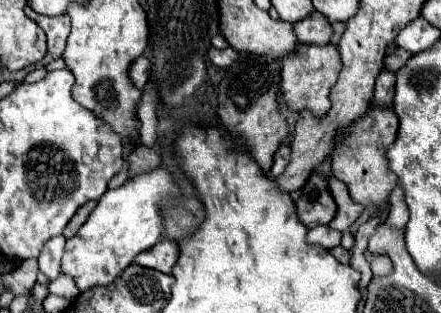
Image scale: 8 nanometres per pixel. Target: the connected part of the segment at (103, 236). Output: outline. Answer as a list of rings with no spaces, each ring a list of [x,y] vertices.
[[[164,168],[140,174],[120,188],[108,190],[98,200],[98,206],[90,212],[86,224],[82,224],[76,236],[66,240],[62,274],[70,276],[80,292],[112,284],[136,254],[152,248],[158,240],[162,240],[160,204],[166,202],[172,194],[178,194],[178,188]]]

